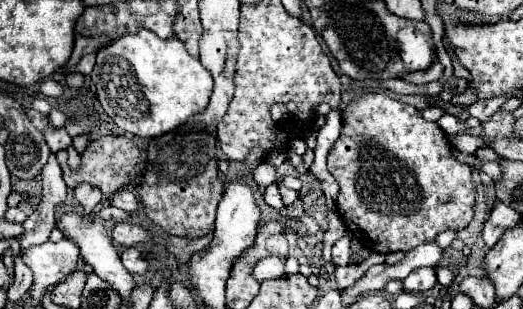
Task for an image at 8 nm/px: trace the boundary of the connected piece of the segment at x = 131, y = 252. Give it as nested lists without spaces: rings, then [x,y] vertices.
[[[125,248],[121,254],[121,260],[131,274],[145,274],[149,270],[149,262],[147,258],[143,258],[139,248]]]

